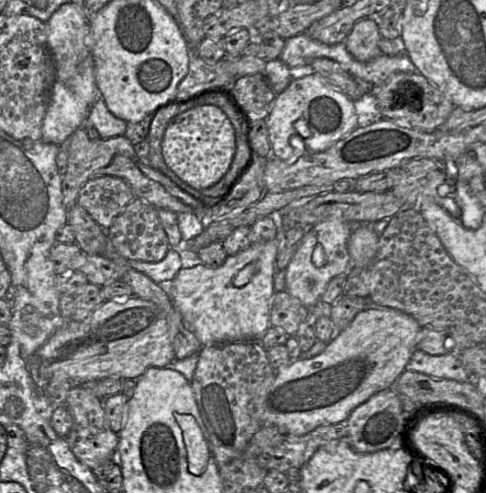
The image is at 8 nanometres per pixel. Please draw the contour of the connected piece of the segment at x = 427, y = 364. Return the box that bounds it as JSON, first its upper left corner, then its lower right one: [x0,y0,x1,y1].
[406,349,470,382]

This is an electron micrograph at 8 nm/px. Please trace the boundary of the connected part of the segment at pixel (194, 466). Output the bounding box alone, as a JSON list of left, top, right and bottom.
[174,413,209,475]

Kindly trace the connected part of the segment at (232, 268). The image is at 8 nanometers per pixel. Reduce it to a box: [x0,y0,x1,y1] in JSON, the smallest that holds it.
[170,239,279,346]

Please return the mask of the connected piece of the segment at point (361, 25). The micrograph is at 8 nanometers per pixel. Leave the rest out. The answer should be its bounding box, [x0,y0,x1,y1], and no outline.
[343,17,382,62]

